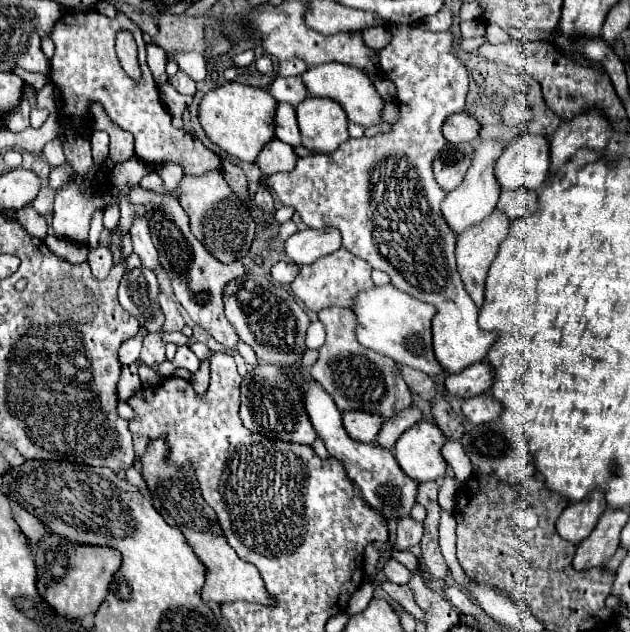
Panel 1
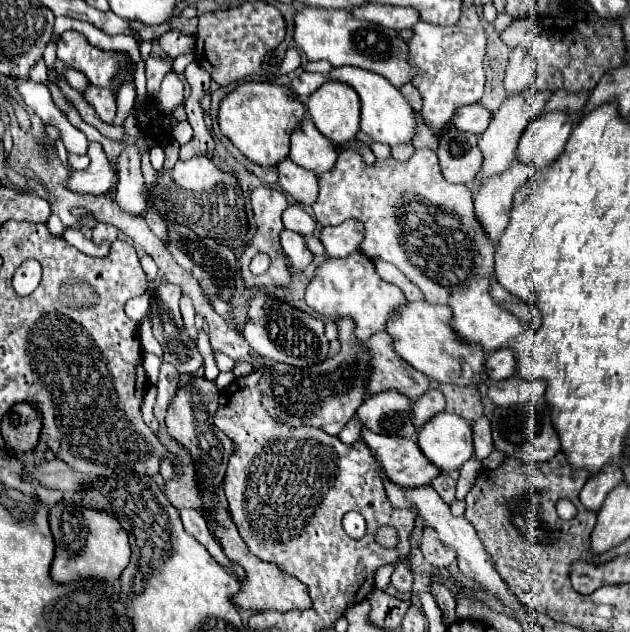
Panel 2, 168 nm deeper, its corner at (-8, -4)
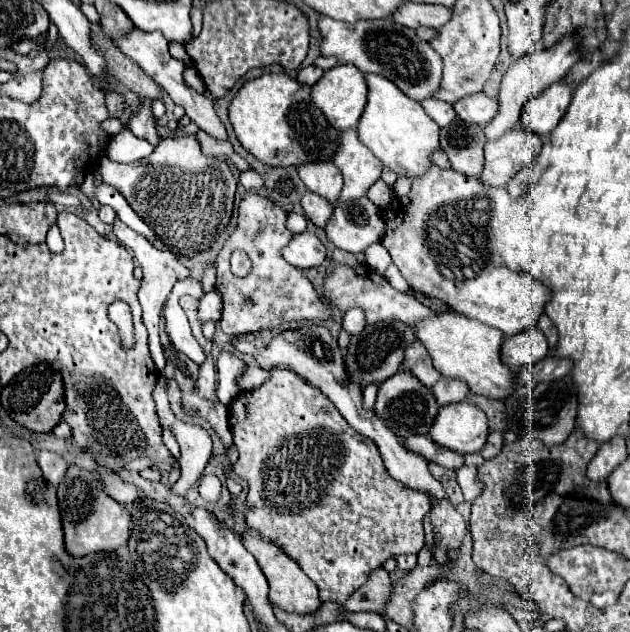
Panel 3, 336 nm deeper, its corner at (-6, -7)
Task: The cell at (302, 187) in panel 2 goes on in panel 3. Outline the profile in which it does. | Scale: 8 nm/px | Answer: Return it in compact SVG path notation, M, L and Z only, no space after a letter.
M306 191L306 193L302 195L300 205L302 205L306 217L308 217L316 227L324 227L326 221L330 219L330 215L332 215L330 203L328 203L326 199L322 199L320 195L310 193L310 191Z

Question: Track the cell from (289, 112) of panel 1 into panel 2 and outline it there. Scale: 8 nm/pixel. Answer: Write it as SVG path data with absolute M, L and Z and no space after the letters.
M310 118L300 126L300 130L292 134L290 160L310 172L330 172L332 166L336 164L336 156L336 144L324 138Z

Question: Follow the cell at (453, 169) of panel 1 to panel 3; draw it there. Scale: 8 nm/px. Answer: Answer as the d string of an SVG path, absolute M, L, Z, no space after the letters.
M454 119L448 127L440 129L440 149L448 155L454 171L480 177L484 169L484 143L482 127Z

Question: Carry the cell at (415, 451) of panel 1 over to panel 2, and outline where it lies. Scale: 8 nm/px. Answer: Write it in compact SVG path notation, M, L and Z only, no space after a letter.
M440 412L420 428L418 444L442 472L458 470L474 454L472 422L452 412Z

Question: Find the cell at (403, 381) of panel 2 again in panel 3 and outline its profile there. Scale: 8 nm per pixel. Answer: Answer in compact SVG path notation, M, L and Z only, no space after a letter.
M416 341L404 349L404 361L400 365L400 371L410 371L424 387L432 387L440 379L438 371L434 371L430 363L430 357Z

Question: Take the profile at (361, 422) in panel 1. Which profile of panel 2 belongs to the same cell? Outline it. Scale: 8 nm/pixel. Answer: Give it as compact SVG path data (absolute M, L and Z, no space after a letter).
M378 392L376 396L368 396L356 414L364 422L364 426L376 434L402 436L412 440L416 440L418 436L418 428L412 424L412 400L408 400L408 396L402 396L402 392Z

